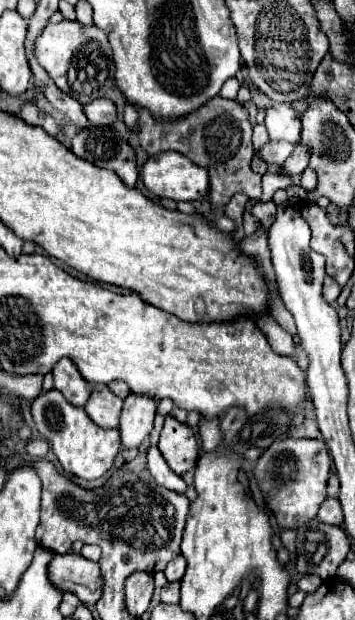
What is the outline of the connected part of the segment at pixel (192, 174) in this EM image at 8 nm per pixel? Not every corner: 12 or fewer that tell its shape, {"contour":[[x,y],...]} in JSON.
{"contour":[[176,151],[142,165],[156,197],[196,201],[208,173]]}

